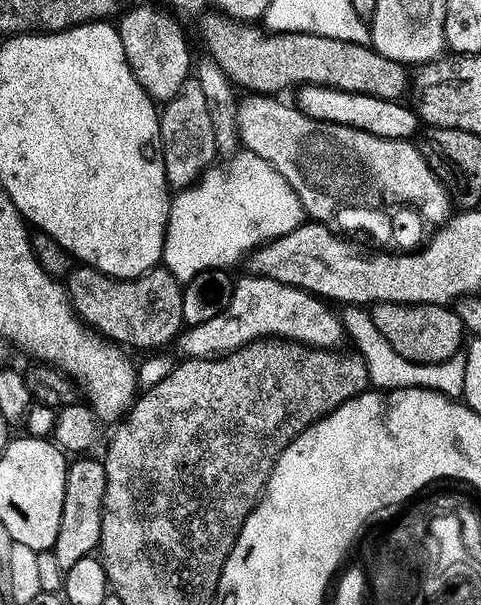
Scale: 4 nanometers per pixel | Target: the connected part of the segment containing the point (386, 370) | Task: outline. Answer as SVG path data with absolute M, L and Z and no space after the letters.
M349 304L340 311L344 333L356 343L354 349L366 361L371 386L378 390L396 390L405 387L424 387L427 390L439 391L448 398L460 399L464 390L465 360L464 353L454 354L449 360L437 364L417 364L405 360L399 352L394 351L389 340L378 332L370 313L360 305Z

